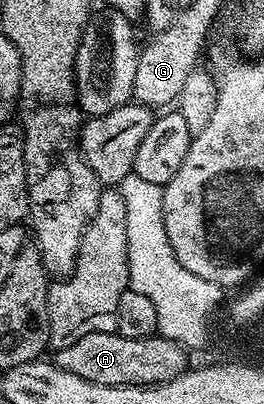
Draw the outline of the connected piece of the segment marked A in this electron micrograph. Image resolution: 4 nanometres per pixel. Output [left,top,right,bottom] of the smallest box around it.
[54,332,186,385]

